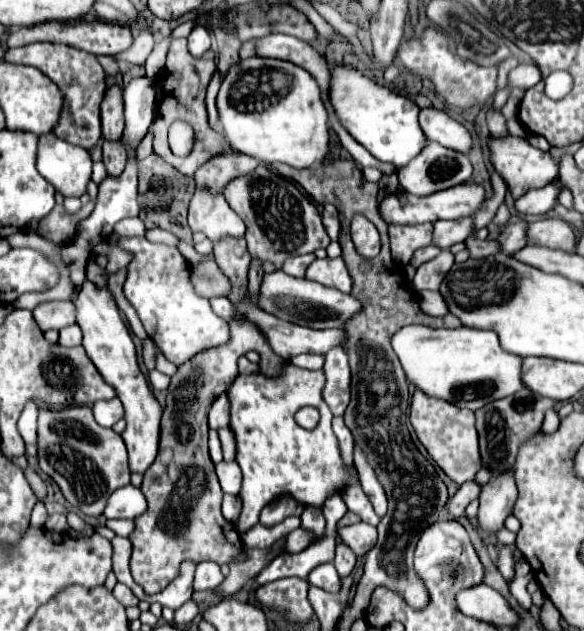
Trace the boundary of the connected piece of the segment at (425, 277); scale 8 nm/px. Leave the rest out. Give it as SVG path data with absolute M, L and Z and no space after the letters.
M442 251L438 257L418 267L414 279L410 281L412 289L414 291L424 291L424 289L438 291L442 285L442 279L452 269L452 265L454 265L454 255L450 251Z

